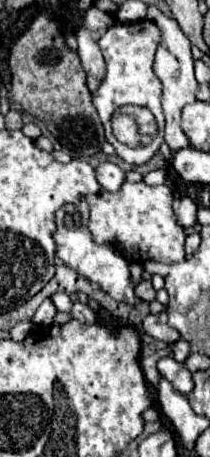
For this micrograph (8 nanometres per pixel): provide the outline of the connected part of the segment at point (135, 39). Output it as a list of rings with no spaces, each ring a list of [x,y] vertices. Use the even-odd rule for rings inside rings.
[[[148,19],[134,21],[134,23],[116,23],[98,41],[98,45],[104,53],[104,59],[106,59],[106,77],[100,83],[98,91],[94,93],[94,105],[104,123],[106,139],[116,147],[118,157],[122,157],[130,165],[146,163],[164,141],[162,139],[164,115],[162,115],[162,107],[160,107],[160,83],[158,83],[158,77],[154,75],[154,55],[158,49],[158,41],[160,41],[160,31],[158,31],[156,23],[148,21]],[[122,105],[142,105],[152,111],[152,115],[156,117],[156,123],[158,123],[158,137],[150,145],[132,149],[114,137],[110,119],[112,119],[112,113]]]

